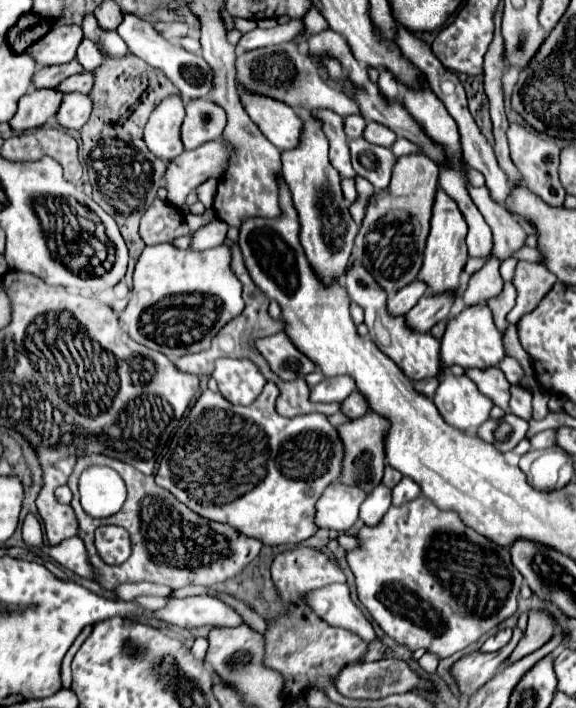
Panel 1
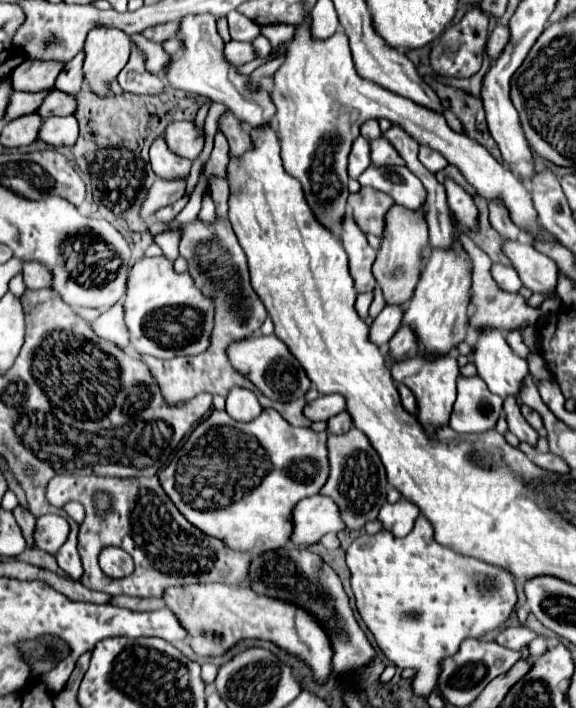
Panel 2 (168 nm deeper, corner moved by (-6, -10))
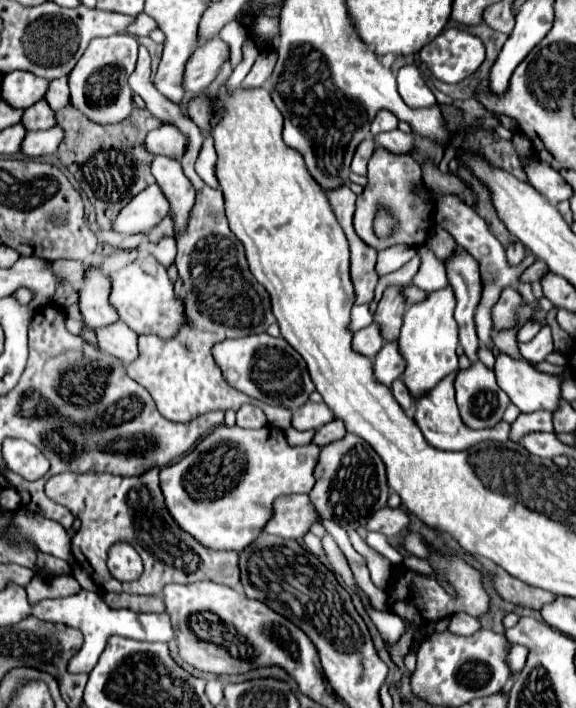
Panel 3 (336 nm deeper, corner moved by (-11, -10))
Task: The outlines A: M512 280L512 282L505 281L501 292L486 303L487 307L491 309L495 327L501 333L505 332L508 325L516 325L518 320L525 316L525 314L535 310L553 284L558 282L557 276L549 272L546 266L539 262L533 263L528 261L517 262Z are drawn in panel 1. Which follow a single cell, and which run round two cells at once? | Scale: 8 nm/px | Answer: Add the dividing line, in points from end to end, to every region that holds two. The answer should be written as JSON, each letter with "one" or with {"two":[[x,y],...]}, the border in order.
{"A":{"two":[[512,282],[516,295],[514,305],[505,316],[508,324]]}}

